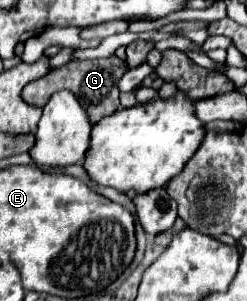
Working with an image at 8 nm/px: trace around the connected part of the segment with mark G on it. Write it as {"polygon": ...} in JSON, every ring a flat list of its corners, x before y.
{"polygon":[[108,56,108,58,98,58,98,60,72,60,72,62,68,62,60,68,50,70,40,80,30,82,22,90,22,98,32,106,44,106,54,92,70,90,70,92,76,94,80,104,88,110,90,122,96,124,100,118,108,116,108,114,112,114,120,108,118,82,124,76,124,72,128,72,128,64,126,64,126,60,120,60,118,56]]}

